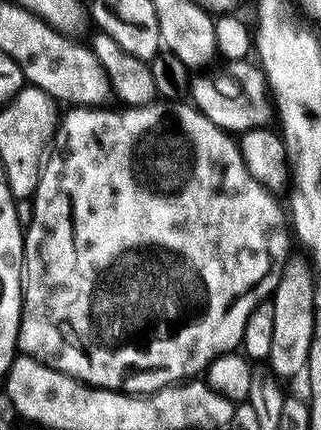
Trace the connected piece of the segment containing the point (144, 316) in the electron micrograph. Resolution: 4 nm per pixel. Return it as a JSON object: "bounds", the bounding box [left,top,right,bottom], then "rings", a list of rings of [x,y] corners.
{"bounds":[19,104,290,396],"rings":[[[164,104],[124,108],[124,111],[109,108],[69,109],[69,114],[62,118],[64,147],[56,155],[53,153],[40,171],[40,183],[30,202],[32,219],[29,222],[27,219],[24,230],[19,353],[37,358],[43,366],[61,370],[72,378],[87,382],[89,386],[137,396],[154,394],[166,386],[203,375],[218,355],[235,351],[241,345],[250,314],[265,299],[266,294],[260,285],[265,281],[264,286],[268,292],[275,291],[276,285],[280,283],[280,261],[289,253],[290,230],[284,227],[284,214],[279,204],[272,199],[275,198],[273,191],[267,190],[246,168],[233,135],[215,126],[192,104],[173,105],[176,107],[168,118],[172,127],[167,130],[163,122],[168,110],[160,105]]]}

